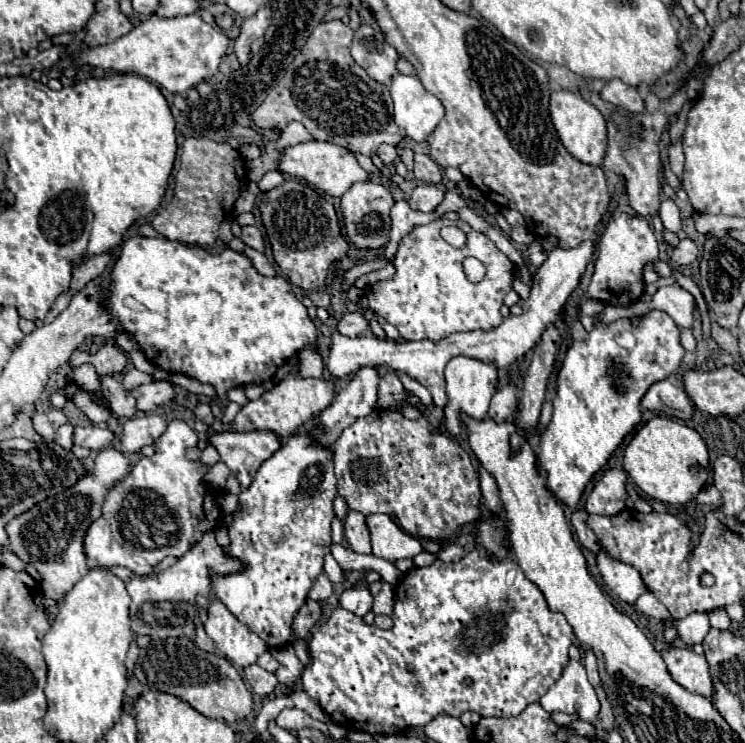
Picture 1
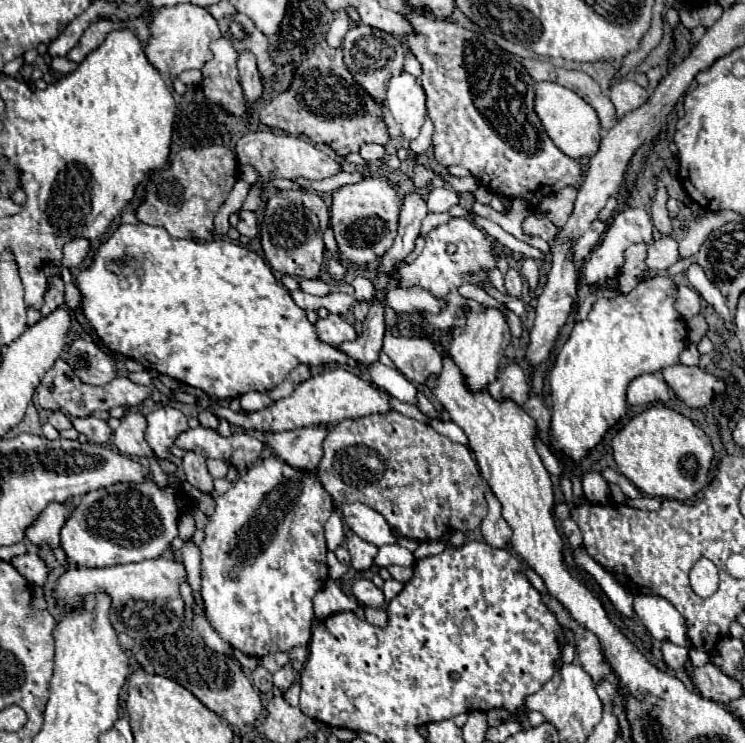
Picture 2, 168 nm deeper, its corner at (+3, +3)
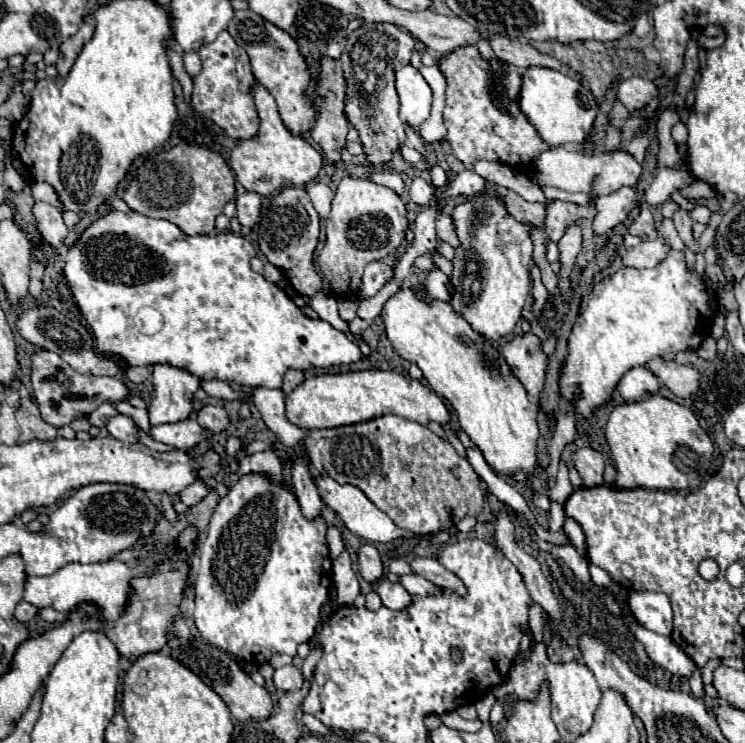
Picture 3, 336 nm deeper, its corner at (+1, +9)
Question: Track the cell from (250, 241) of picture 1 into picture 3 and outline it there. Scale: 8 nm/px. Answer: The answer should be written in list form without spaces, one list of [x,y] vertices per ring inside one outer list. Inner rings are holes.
[[[246,192],[242,196],[236,198],[236,208],[238,208],[238,222],[242,226],[248,226],[252,228],[258,218],[260,218],[260,206],[262,206],[262,198],[256,194],[256,192]]]

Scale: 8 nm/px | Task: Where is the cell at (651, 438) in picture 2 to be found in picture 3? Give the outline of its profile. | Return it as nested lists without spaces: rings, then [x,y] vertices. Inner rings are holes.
[[[650,396],[642,402],[616,406],[606,424],[606,442],[612,460],[618,470],[616,486],[620,488],[648,488],[648,490],[696,490],[702,482],[702,474],[710,466],[714,444],[708,434],[700,428],[696,416],[664,396]]]

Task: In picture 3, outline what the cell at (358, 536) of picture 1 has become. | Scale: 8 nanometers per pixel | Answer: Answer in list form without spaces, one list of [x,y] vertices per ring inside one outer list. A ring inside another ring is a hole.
[[[362,544],[358,550],[358,572],[362,578],[370,584],[374,584],[378,578],[382,578],[382,560],[372,544]]]

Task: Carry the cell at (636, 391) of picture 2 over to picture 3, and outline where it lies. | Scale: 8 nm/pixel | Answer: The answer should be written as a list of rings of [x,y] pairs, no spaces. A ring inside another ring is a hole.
[[[644,366],[642,368],[632,368],[622,376],[616,390],[624,400],[636,402],[640,398],[646,398],[648,394],[658,394],[660,380],[656,378],[656,374],[652,374]]]

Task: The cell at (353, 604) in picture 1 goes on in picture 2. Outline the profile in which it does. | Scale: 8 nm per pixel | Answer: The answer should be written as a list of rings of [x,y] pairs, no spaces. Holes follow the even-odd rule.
[[[358,580],[354,584],[354,596],[358,598],[360,604],[364,606],[374,606],[386,610],[388,604],[384,600],[384,592],[372,584],[372,580]]]

